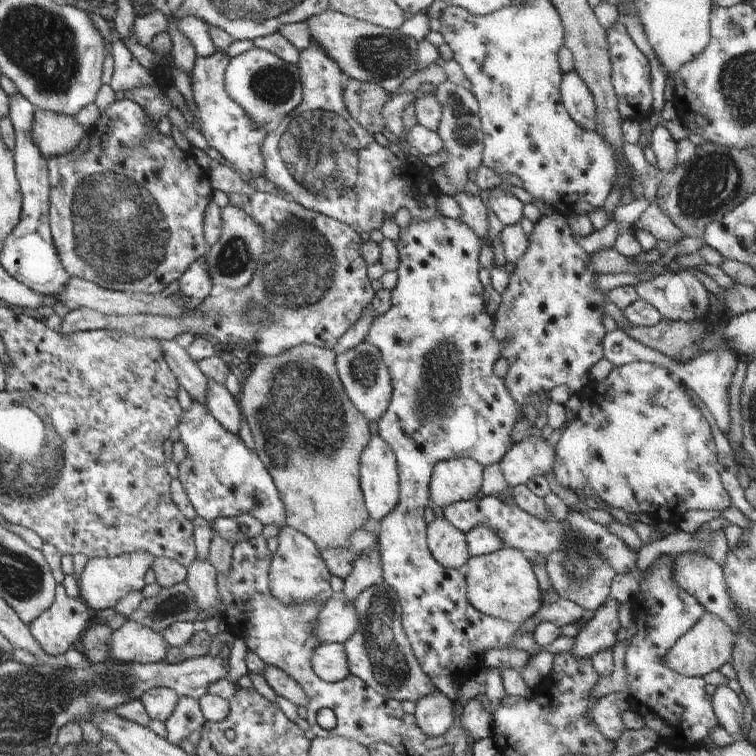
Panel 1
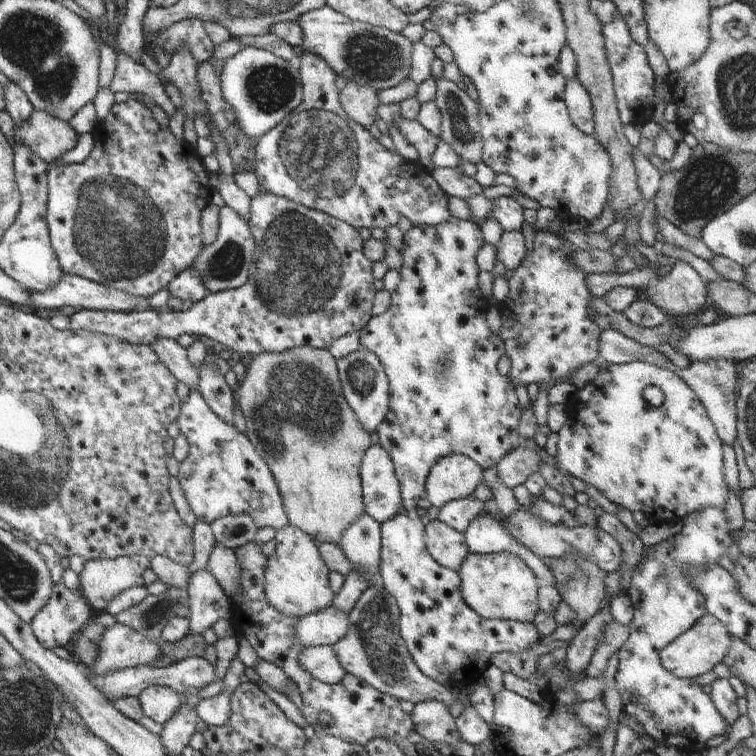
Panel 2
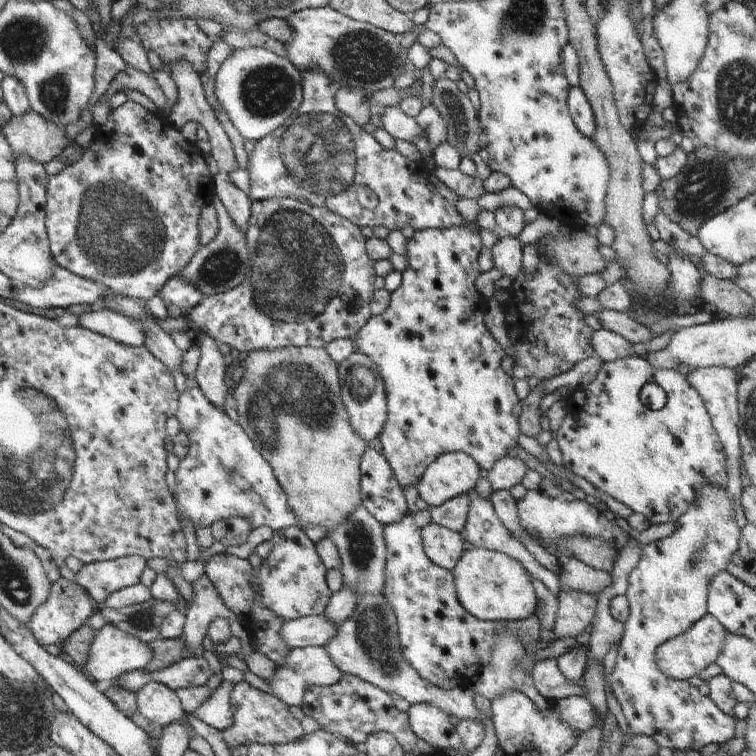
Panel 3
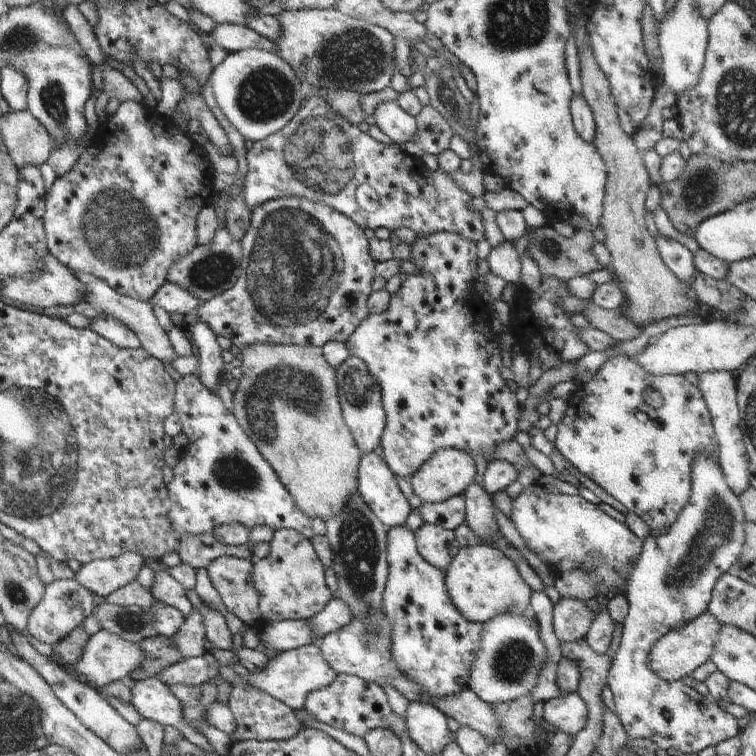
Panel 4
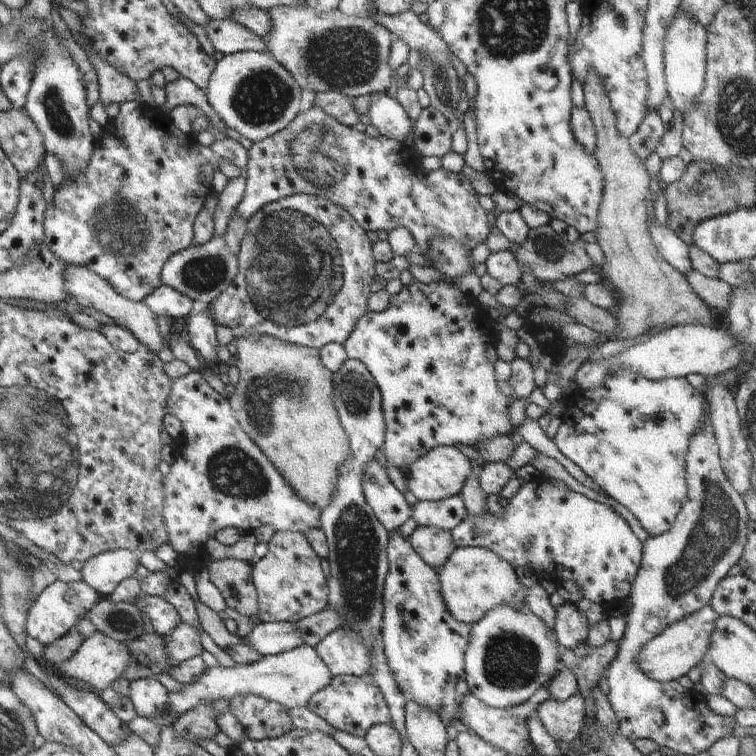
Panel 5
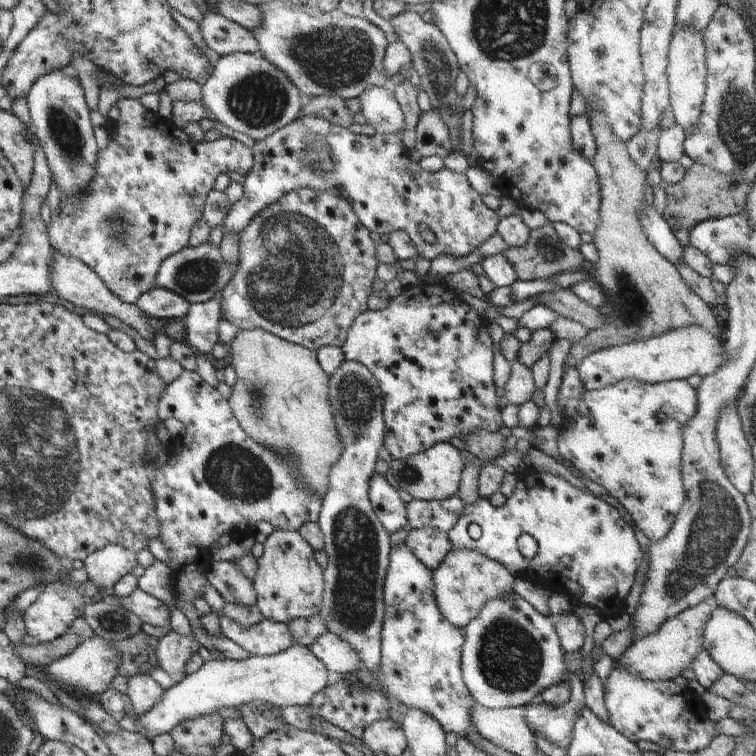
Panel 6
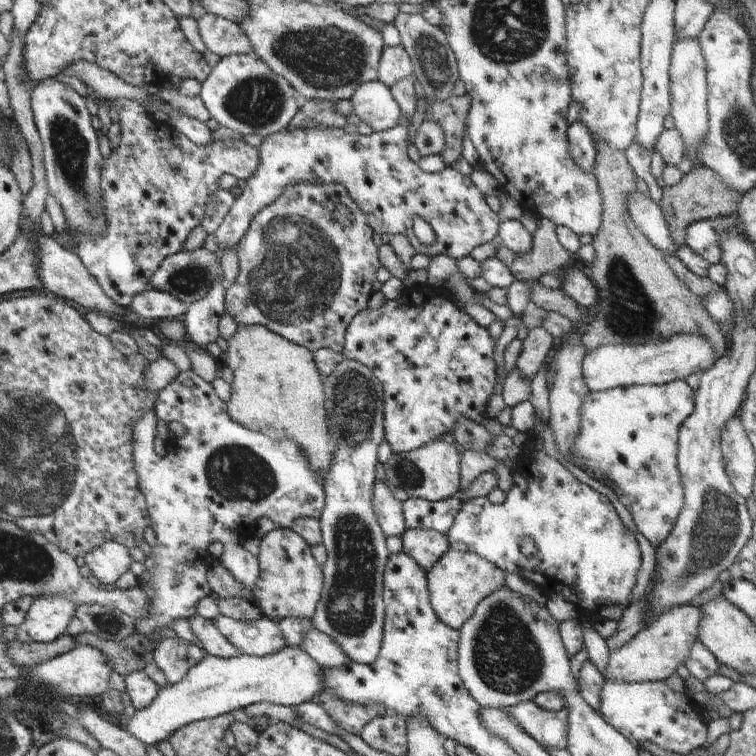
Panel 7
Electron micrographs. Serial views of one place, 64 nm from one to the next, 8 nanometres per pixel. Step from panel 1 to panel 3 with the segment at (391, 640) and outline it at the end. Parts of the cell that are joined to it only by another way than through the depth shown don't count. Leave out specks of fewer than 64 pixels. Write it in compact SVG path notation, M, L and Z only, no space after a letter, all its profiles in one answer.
M383 592L375 597L366 595L358 600L354 614L339 626L337 635L325 647L333 665L343 673L357 676L389 695L398 695L411 705L432 703L438 705L448 716L454 714L459 720L470 719L482 723L483 715L476 709L471 688L440 688L424 680L409 665L398 638L396 615Z

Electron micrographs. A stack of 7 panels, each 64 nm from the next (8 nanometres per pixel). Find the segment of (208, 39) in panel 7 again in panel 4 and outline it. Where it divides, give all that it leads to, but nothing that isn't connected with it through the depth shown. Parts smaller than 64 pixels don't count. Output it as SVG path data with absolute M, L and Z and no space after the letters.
M230 23L217 24L210 36L214 42L227 50L228 54L244 49L260 49L277 54L279 48L273 40L258 34L255 30Z

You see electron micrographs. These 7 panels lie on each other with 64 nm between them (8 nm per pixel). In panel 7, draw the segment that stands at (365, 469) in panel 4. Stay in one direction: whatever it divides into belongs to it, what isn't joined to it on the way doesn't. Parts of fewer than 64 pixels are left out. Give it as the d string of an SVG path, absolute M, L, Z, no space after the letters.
M375 480L373 486L373 509L384 534L388 536L402 536L407 529L402 514L402 505L392 495L391 487L386 482Z

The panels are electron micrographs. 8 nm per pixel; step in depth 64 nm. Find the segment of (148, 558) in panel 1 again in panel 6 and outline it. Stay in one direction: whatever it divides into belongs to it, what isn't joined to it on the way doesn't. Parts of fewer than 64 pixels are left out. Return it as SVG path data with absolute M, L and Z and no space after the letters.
M120 545L105 546L89 554L83 561L87 578L103 593L111 593L114 584L122 576L130 574L138 563L136 554Z

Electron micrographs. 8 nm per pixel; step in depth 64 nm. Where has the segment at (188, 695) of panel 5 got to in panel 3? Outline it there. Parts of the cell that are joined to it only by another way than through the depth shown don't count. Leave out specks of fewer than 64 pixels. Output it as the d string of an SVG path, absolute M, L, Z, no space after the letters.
M326 647L295 648L288 653L285 665L283 667L277 666L275 678L269 684L276 697L286 706L301 706L308 685L332 686L340 682L342 675L343 672L333 665Z

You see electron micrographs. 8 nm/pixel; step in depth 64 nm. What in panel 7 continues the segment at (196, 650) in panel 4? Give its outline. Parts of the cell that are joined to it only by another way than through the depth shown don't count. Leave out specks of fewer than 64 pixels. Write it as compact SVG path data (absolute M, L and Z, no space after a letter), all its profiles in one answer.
M176 635L162 639L156 644L153 652L153 662L162 670L168 684L182 680L191 667L186 656L190 642Z

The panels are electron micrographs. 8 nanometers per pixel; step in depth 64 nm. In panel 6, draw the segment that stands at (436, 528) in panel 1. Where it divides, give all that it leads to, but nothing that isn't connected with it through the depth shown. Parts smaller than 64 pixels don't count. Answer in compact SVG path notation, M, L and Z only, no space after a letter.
M430 527L410 530L404 544L431 571L453 548L447 533Z

